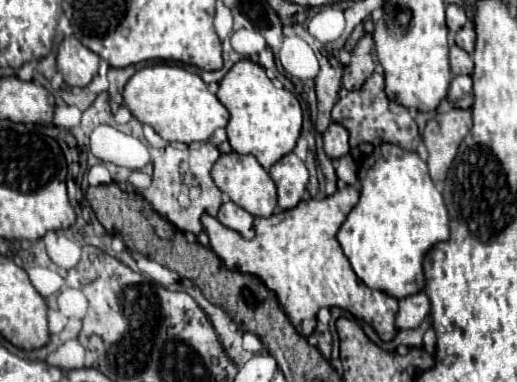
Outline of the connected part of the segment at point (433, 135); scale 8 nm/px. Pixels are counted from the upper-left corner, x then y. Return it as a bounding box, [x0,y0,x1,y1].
[423,109,471,181]

